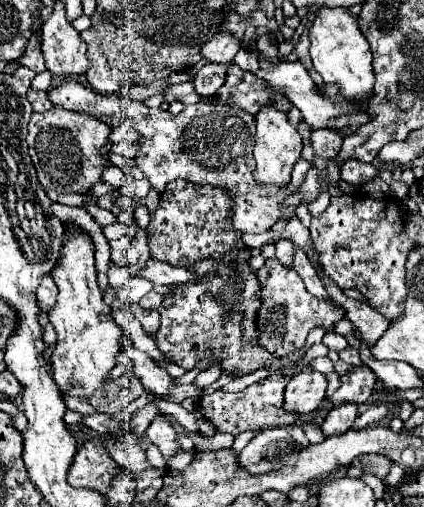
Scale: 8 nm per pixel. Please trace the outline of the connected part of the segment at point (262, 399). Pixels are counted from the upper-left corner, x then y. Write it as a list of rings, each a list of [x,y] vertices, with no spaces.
[[[271,375],[263,381],[259,381],[259,389],[245,389],[239,395],[215,391],[209,395],[203,395],[197,403],[199,413],[215,425],[217,431],[225,431],[231,435],[239,435],[241,431],[255,429],[255,427],[285,427],[295,425],[297,417],[293,411],[283,411],[283,391],[285,391],[285,377],[283,375]]]

